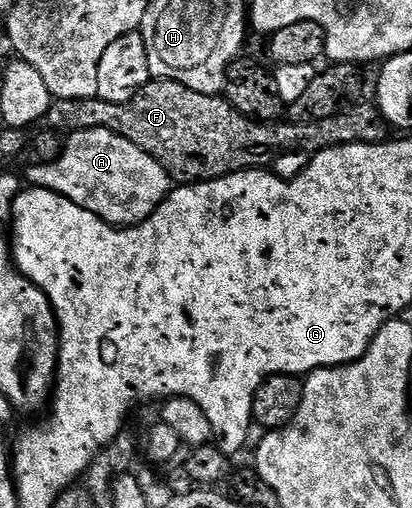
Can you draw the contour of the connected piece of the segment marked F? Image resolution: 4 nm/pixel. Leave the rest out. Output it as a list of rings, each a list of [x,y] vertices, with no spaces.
[[[151,78],[143,85],[130,103],[112,104],[109,101],[92,99],[54,99],[50,104],[44,120],[45,126],[69,137],[88,129],[108,129],[144,149],[170,174],[175,184],[207,183],[210,179],[219,179],[232,175],[235,171],[256,171],[273,168],[273,163],[281,155],[290,155],[293,151],[307,151],[313,157],[324,149],[332,149],[340,145],[356,145],[357,143],[385,143],[391,138],[392,131],[382,118],[373,102],[359,101],[353,107],[336,113],[336,117],[310,119],[309,121],[271,121],[260,123],[257,119],[249,119],[241,115],[235,107],[222,95],[206,95],[198,89],[188,89],[188,85],[180,85],[171,79]]]

